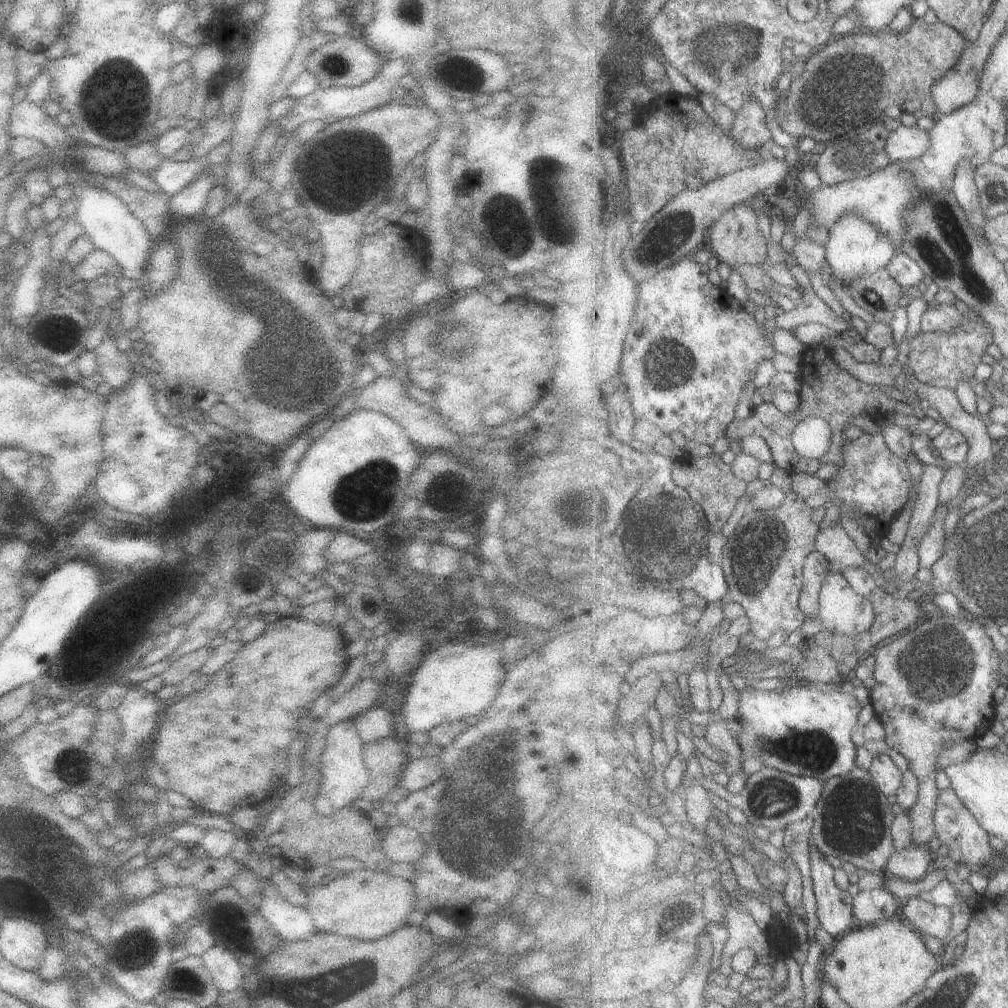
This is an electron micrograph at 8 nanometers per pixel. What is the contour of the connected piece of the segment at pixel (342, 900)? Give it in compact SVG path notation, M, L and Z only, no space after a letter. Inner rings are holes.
M356 870L340 880L318 886L310 886L305 890L308 898L306 911L310 914L316 931L336 932L340 936L354 936L364 940L378 940L396 928L408 922L408 916L416 908L416 894L408 880L394 878L388 872L372 872L372 870Z

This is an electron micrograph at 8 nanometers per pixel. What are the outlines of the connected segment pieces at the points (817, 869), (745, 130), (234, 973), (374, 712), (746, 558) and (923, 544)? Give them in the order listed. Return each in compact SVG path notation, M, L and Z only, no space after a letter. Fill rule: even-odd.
M813 841L811 846L813 864L813 887L819 905L821 927L837 940L857 927L854 912L854 896L836 884L836 868L826 860L826 855Z
M752 100L752 104L743 106L733 128L733 136L748 148L756 147L763 150L775 142L762 104L756 104L756 100Z
M216 944L202 958L206 971L220 993L230 993L243 986L243 969L238 958L228 948Z
M373 707L353 720L364 744L380 742L388 736L398 735L398 730L396 730L398 726L394 724L395 720L392 718L392 714L384 708Z
M790 492L788 499L782 506L762 511L756 510L748 510L743 518L739 521L737 525L734 526L736 528L736 532L732 532L732 538L730 538L730 534L728 534L728 541L725 549L723 550L723 564L722 567L726 572L726 576L728 578L728 582L730 584L730 601L736 602L742 605L747 612L748 618L750 618L750 622L752 622L751 633L756 636L757 639L762 641L768 641L769 638L772 638L778 630L785 631L789 636L794 634L806 620L808 620L807 614L803 612L801 608L801 597L803 596L803 589L805 584L805 568L807 565L808 558L816 551L816 538L820 535L820 524L816 524L814 522L814 510L810 504L806 503L805 499L802 499L798 494L794 492Z
M941 504L930 522L930 530L924 538L920 538L921 567L932 569L934 564L946 554L946 518L951 504Z

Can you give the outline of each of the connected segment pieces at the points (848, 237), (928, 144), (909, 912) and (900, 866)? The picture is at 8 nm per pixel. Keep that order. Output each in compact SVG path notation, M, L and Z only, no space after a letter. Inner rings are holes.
M846 212L840 218L840 224L829 231L826 249L828 266L846 284L856 282L864 274L877 274L887 268L898 254L896 240L892 240L890 234L884 234L874 222L864 220L858 212Z
M900 126L888 140L888 156L894 163L918 160L932 148L932 134L919 126Z
M913 897L903 902L906 918L918 932L929 934L938 939L951 938L954 934L954 914L950 906L929 902L920 897Z
M909 844L909 848L897 850L890 858L885 874L910 881L924 879L928 876L928 868L932 866L932 860L934 858L928 846Z

